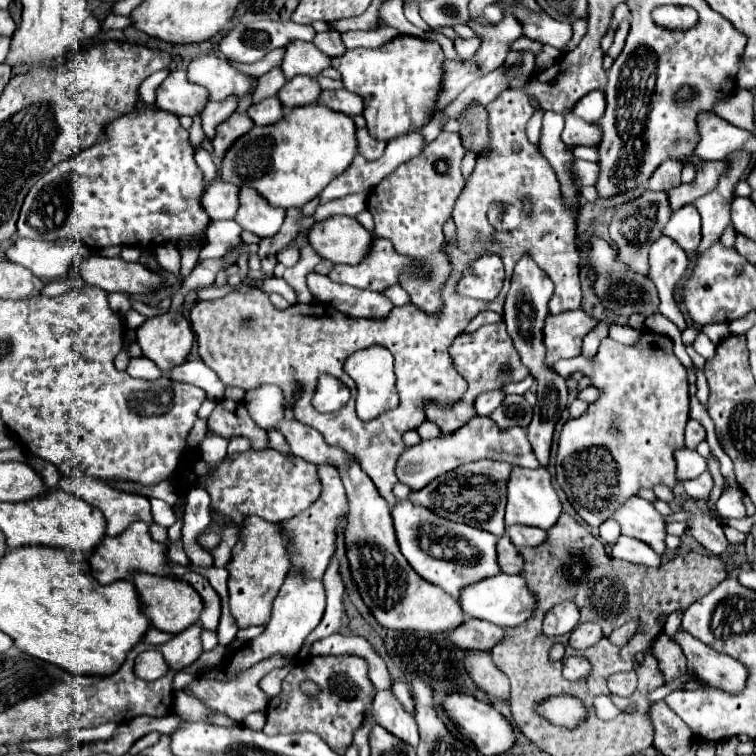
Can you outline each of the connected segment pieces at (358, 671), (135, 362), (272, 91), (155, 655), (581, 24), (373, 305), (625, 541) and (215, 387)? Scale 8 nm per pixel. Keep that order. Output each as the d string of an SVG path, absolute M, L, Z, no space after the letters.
M354 655L310 657L308 679L316 681L322 687L322 693L314 699L308 699L306 695L282 695L284 697L282 705L268 705L266 725L262 731L266 735L312 731L320 735L332 751L336 751L338 755L344 755L352 743L354 731L364 721L364 709L374 699L374 687L368 679L368 665L364 659Z
M144 357L130 359L126 373L130 377L140 377L140 379L158 379L158 377L162 377L162 371L148 357L146 359Z
M280 69L268 71L266 75L262 75L258 79L258 87L256 87L256 93L252 97L252 103L260 103L262 99L276 95L280 91L280 87L284 87L284 83L286 83L286 79L284 79Z
M148 650L140 653L134 664L134 673L146 681L154 681L169 671L163 655L157 650Z
M577 19L572 24L573 35L570 41L566 44L562 50L562 54L567 54L577 47L583 36L587 31L587 21L585 19Z
M308 273L308 289L322 303L330 303L340 313L356 319L384 319L394 305L382 293L340 285L318 273Z
M620 535L618 541L614 543L611 552L612 557L623 559L633 563L642 563L642 565L660 565L660 557L646 545L640 543L632 537Z
M202 361L182 363L182 365L178 365L176 369L172 369L168 375L170 375L172 379L176 379L176 381L186 381L186 383L192 383L192 385L204 389L204 391L206 391L206 397L208 397L210 401L220 401L220 399L224 399L226 387L220 383L218 375L216 375L210 367L206 367Z

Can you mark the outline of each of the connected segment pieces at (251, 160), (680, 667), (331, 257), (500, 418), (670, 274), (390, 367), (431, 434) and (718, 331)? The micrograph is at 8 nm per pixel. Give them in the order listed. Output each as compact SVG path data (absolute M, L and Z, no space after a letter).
M324 105L296 107L272 127L254 127L240 137L226 153L220 177L238 187L252 187L272 203L272 207L300 209L320 195L320 191L352 163L356 147L354 119Z
M660 635L660 639L654 643L654 655L660 663L660 671L666 677L666 683L686 673L686 657L682 647L676 641L670 641L668 635Z
M332 217L308 231L308 241L332 263L358 265L372 251L374 235L352 217Z
M506 395L502 405L488 415L498 427L528 427L532 421L532 407L522 395Z
M662 235L650 247L650 277L658 289L660 307L658 311L678 325L680 331L686 329L684 315L678 305L678 283L684 277L688 267L688 255L682 247L676 245L674 239Z
M368 347L352 353L344 363L344 371L356 383L356 412L360 419L369 421L388 409L398 407L399 396L395 385L394 358L386 351L386 347Z
M424 421L420 427L418 427L418 433L422 439L436 439L436 437L442 437L442 431L438 425L432 425L430 421Z
M712 323L712 325L702 327L702 331L712 339L712 343L720 343L722 339L726 339L726 337L730 335L728 323L726 323L726 325L724 325L724 323Z

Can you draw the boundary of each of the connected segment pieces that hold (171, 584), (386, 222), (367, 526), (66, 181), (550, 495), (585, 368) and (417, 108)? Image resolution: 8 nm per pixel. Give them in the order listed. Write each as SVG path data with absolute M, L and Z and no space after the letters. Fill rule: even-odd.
M136 573L132 577L132 581L136 583L136 589L140 593L142 605L146 605L144 611L150 617L152 627L156 627L160 631L168 631L168 633L180 633L186 627L190 627L192 623L198 623L200 621L200 611L204 607L202 597L186 581L174 579L174 577L148 575L148 573Z
M440 133L440 137L426 145L424 151L404 165L400 165L392 175L382 179L368 197L368 209L374 217L376 237L390 239L394 249L402 255L410 255L424 263L424 269L432 273L432 279L422 279L418 275L402 275L402 287L410 293L412 303L426 315L438 315L442 311L442 287L452 273L450 255L442 251L444 233L442 227L452 215L456 197L464 187L464 177L460 171L464 159L464 145L458 133Z
M262 385L258 389L252 389L246 393L244 403L254 423L262 429L280 431L288 441L288 445L292 447L294 455L315 465L330 463L340 471L340 479L346 487L350 501L348 527L346 527L346 547L348 547L346 553L360 595L368 605L368 609L372 611L372 615L376 617L376 621L388 629L412 629L412 631L428 631L428 633L446 633L456 629L458 623L464 623L466 615L462 607L456 603L456 599L440 591L440 587L420 579L420 575L416 575L416 571L408 567L404 555L400 555L390 519L390 507L380 497L368 475L360 469L360 463L352 455L344 455L344 451L326 445L324 437L316 429L286 419L284 393L280 391L280 387Z
M138 103L136 113L122 115L106 127L108 139L58 163L40 177L24 199L18 219L18 237L56 241L76 237L88 247L132 245L154 249L170 239L200 233L208 227L208 213L200 207L198 197L204 191L202 171L192 157L188 131L180 127L178 117L168 111L148 109Z
M514 467L508 481L508 505L506 505L506 525L530 525L540 529L550 529L562 513L560 499L552 487L552 477L548 469L524 469Z
M646 331L636 345L622 345L610 337L600 343L600 349L592 361L582 355L574 359L558 361L556 372L566 378L574 371L582 373L602 373L602 397L588 407L588 411L578 419L568 419L560 431L558 439L558 485L566 493L570 505L576 513L590 525L598 527L604 523L612 511L616 511L628 497L638 495L642 487L652 489L654 483L676 483L676 463L674 449L684 445L684 427L688 421L690 399L688 399L688 379L686 367L672 353L672 339ZM598 449L608 451L608 459L596 455Z
M398 35L376 49L350 49L336 57L332 67L342 73L344 87L364 99L368 133L378 141L390 141L428 123L440 95L444 61L438 43Z

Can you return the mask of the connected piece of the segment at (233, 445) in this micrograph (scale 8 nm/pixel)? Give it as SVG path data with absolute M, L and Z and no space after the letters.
M234 437L228 443L228 455L236 455L236 453L244 453L251 448L250 442L245 437Z

